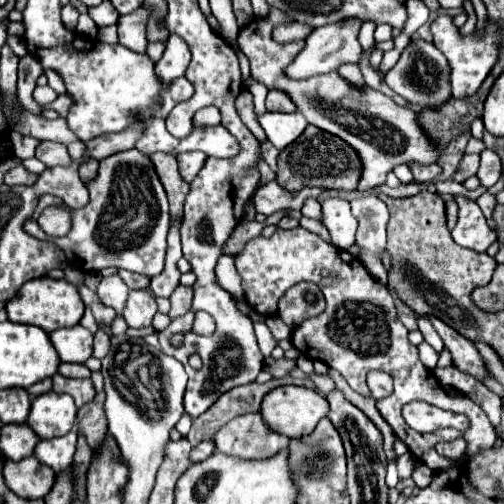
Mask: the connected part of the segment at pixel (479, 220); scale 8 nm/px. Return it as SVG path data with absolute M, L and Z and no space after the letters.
M456 194L454 200L458 204L458 224L452 230L452 240L462 248L486 252L496 242L496 234L488 228L480 206L462 194Z

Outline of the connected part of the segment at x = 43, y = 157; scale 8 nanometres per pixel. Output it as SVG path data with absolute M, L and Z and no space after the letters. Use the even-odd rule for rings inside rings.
M40 142L36 148L36 158L50 168L52 166L66 166L72 160L66 152L66 146L58 144L58 142Z

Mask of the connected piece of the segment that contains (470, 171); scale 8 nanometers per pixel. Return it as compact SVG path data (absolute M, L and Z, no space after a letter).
M464 154L460 164L458 164L458 170L454 172L454 182L464 182L466 178L474 176L476 170L478 170L478 164L480 164L480 156L478 154Z

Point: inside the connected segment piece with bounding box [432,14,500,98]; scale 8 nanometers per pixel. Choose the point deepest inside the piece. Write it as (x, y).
(470, 58)

